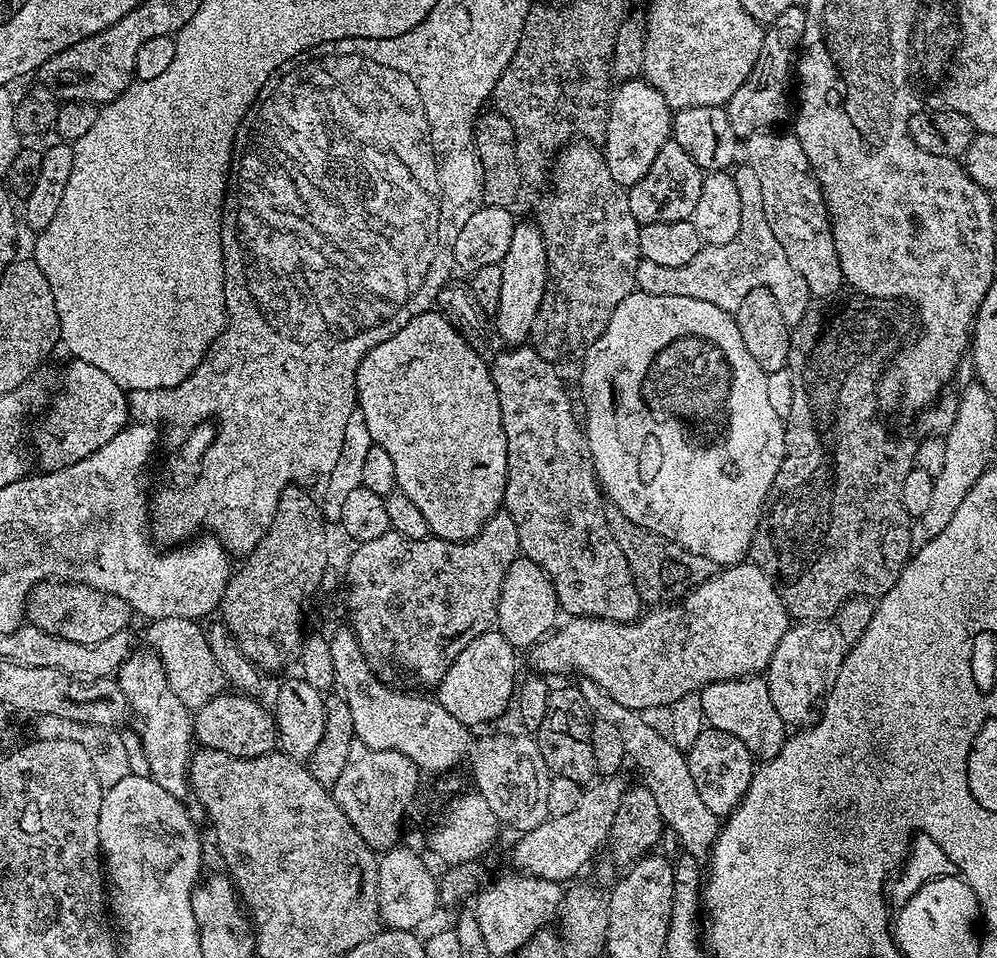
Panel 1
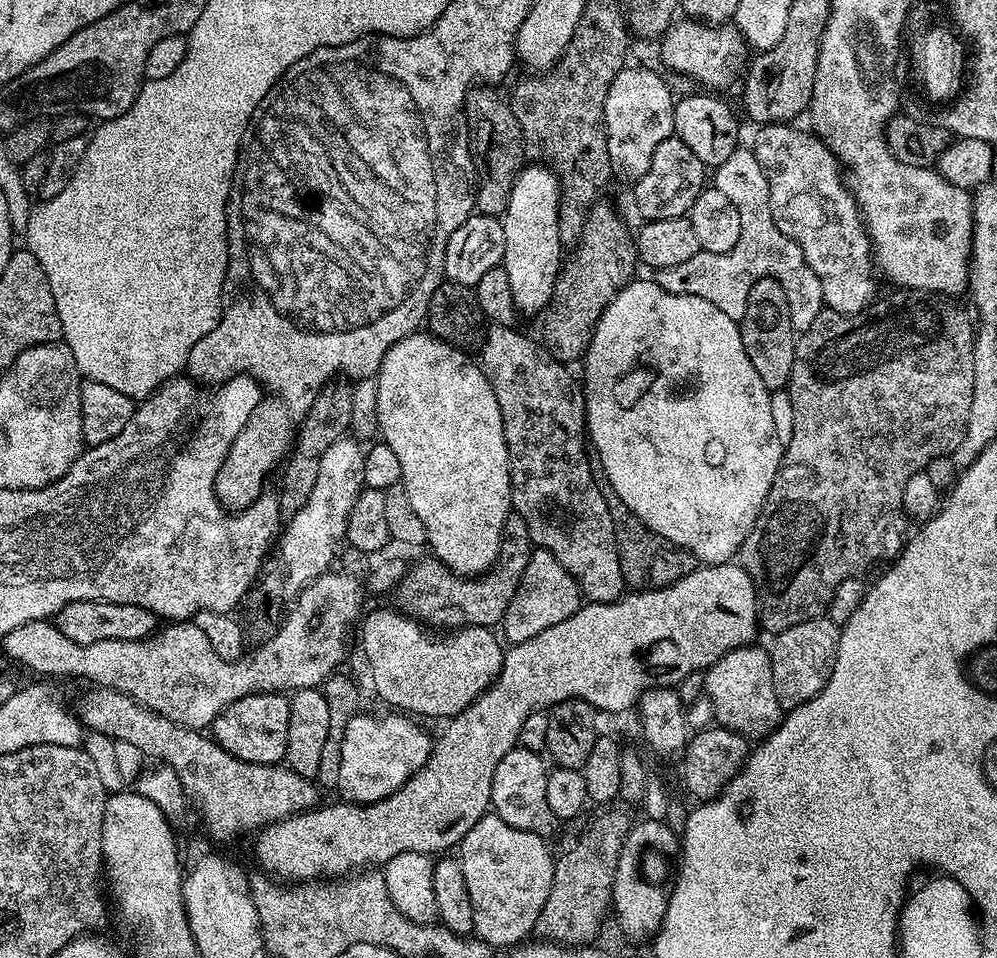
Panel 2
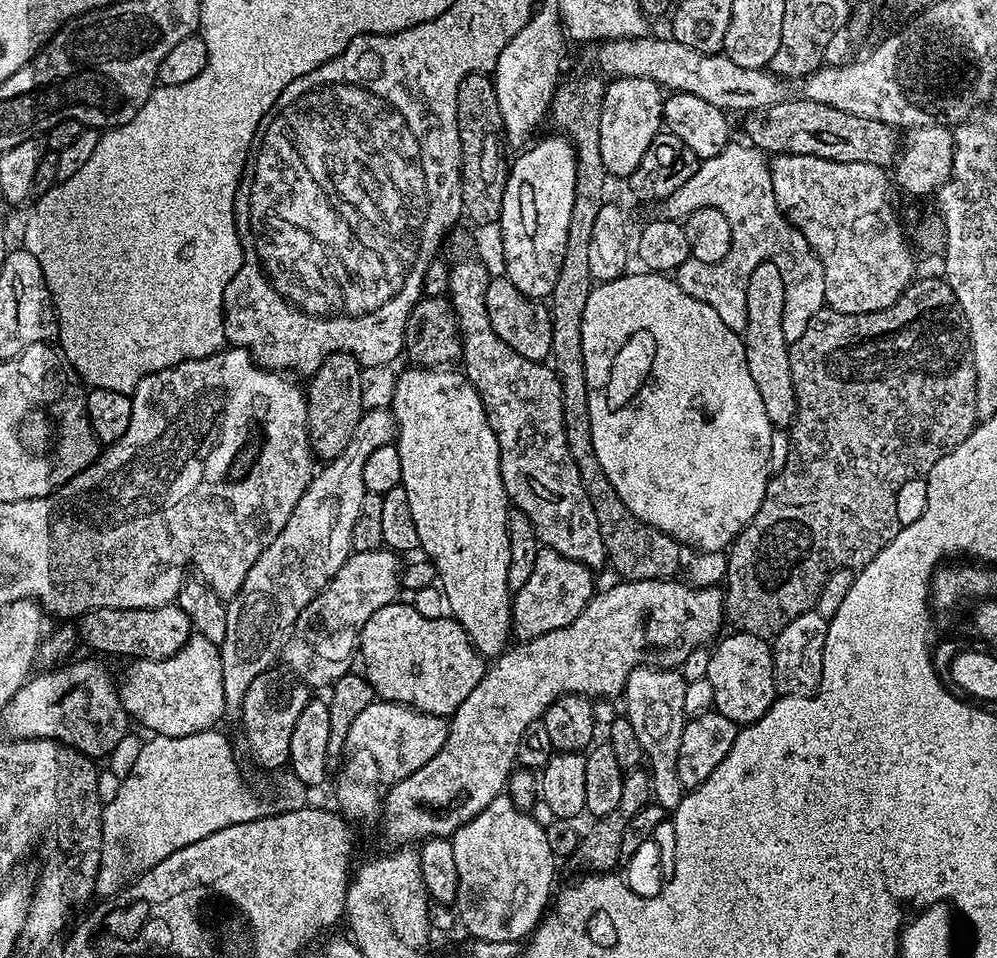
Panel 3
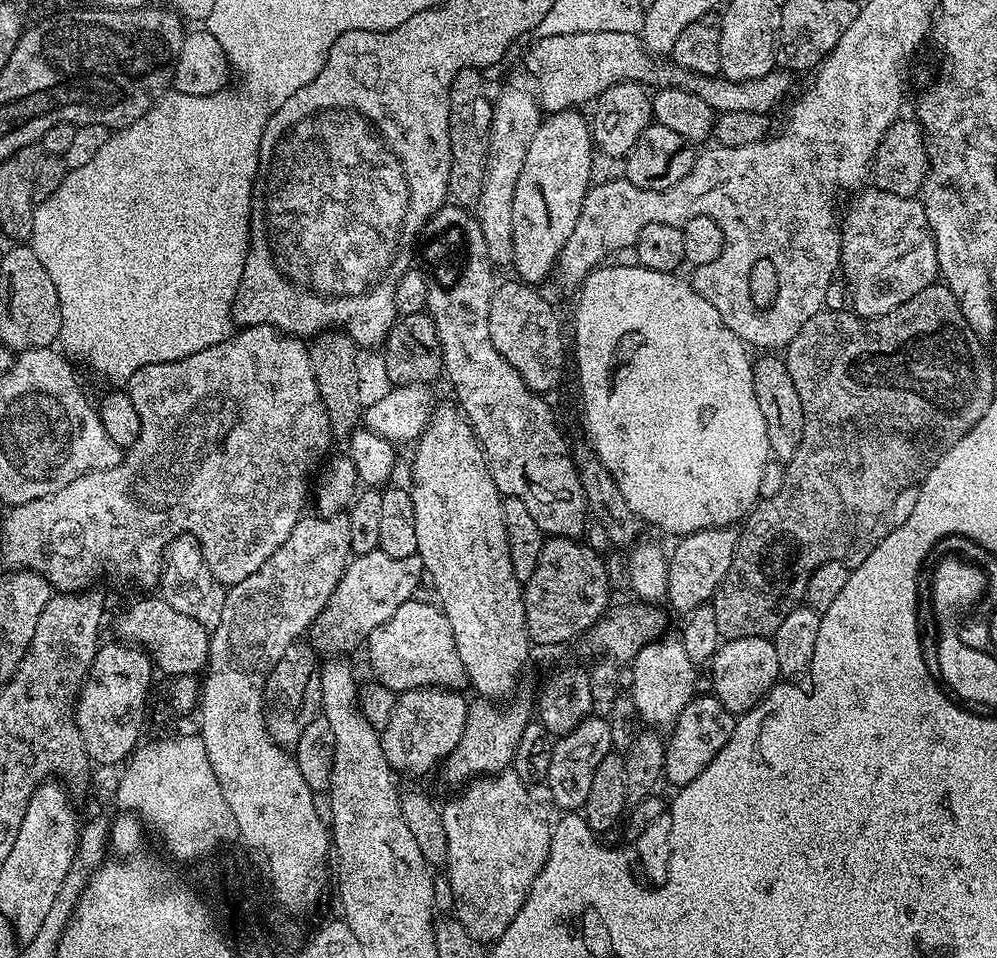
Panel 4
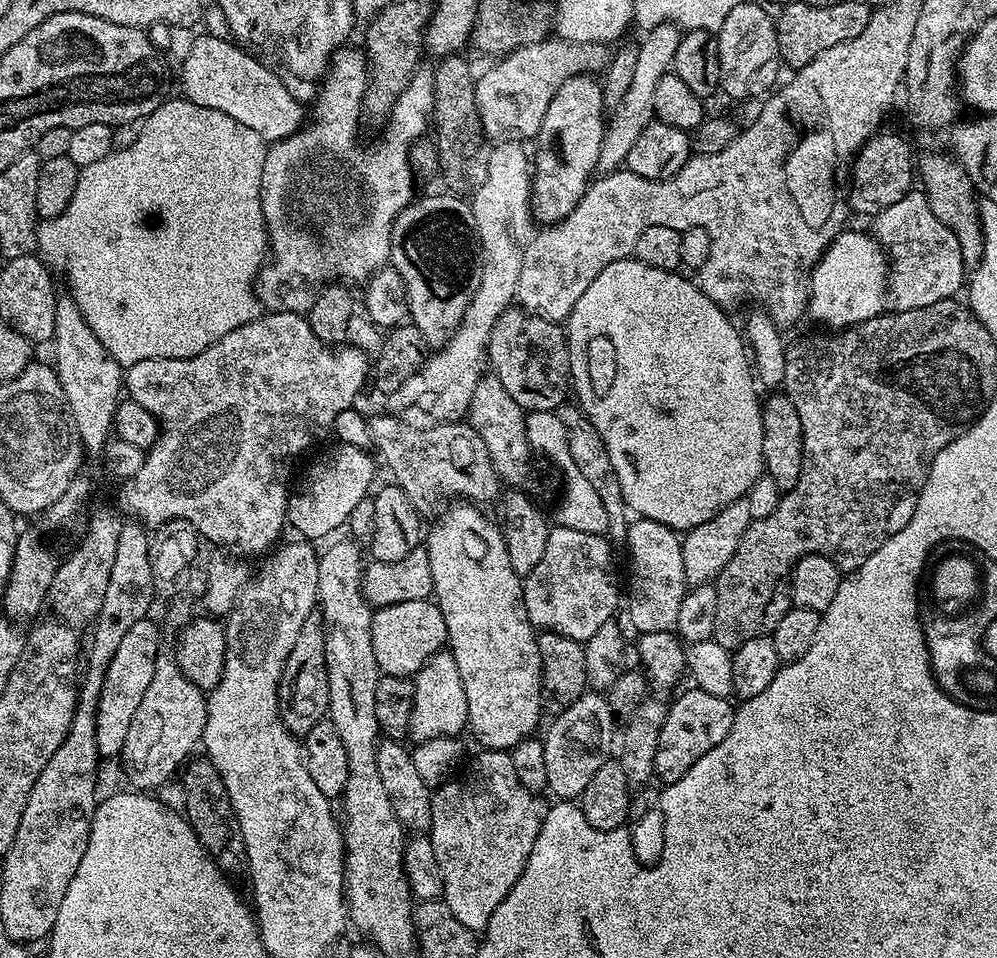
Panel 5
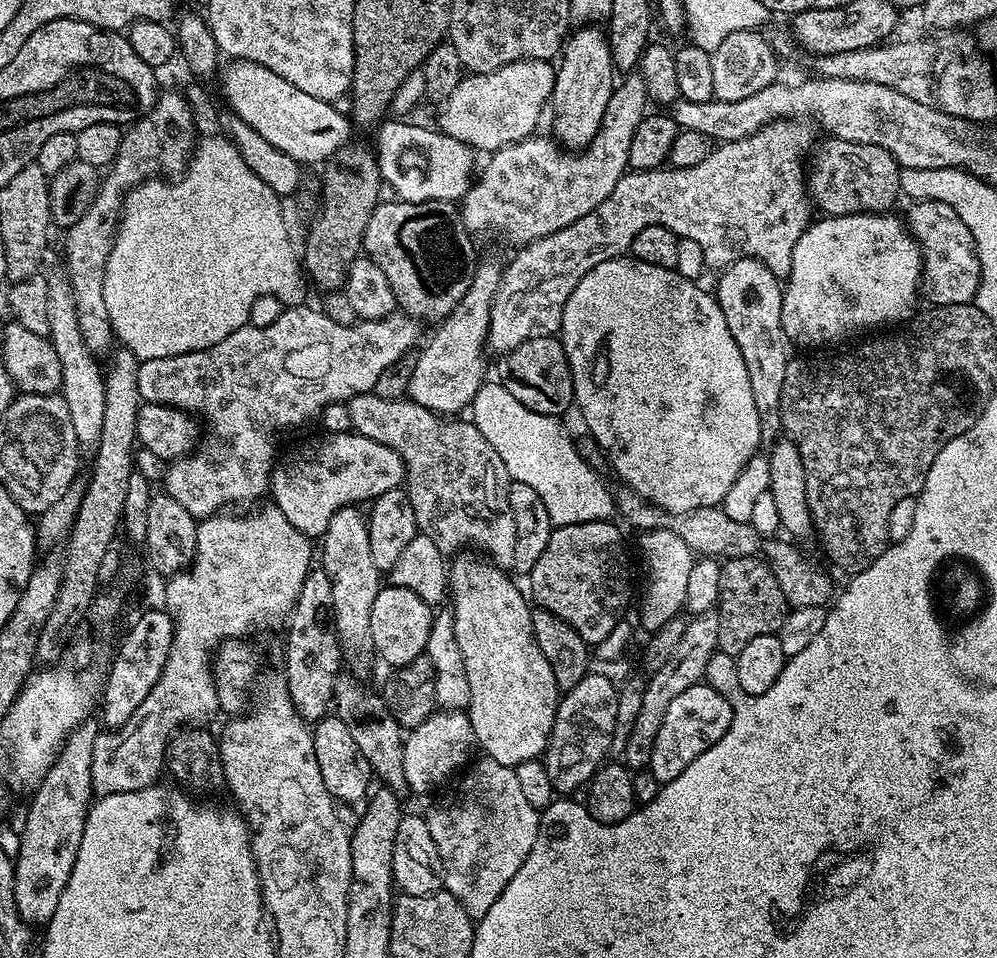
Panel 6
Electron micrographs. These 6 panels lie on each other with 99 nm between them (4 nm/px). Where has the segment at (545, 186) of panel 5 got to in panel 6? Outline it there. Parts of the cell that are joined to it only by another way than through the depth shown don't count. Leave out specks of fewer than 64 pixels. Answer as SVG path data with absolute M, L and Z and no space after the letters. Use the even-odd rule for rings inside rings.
M580 26L564 41L562 55L556 68L556 81L550 101L552 132L557 144L565 150L587 148L602 118L606 114L606 102L610 102L614 87L614 69L607 35L596 26Z

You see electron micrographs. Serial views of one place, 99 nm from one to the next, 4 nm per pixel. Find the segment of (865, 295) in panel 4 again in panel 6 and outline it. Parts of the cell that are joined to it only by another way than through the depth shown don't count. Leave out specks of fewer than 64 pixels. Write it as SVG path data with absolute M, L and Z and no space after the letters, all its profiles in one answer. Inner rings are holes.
M917 200L907 205L906 223L922 253L922 292L928 295L928 304L970 304L975 301L980 285L978 250L966 222L937 200Z

